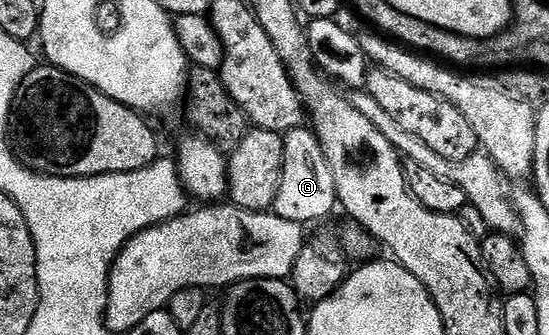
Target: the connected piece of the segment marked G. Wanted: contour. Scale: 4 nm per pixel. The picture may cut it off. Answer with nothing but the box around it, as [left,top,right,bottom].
[274,128,337,224]

